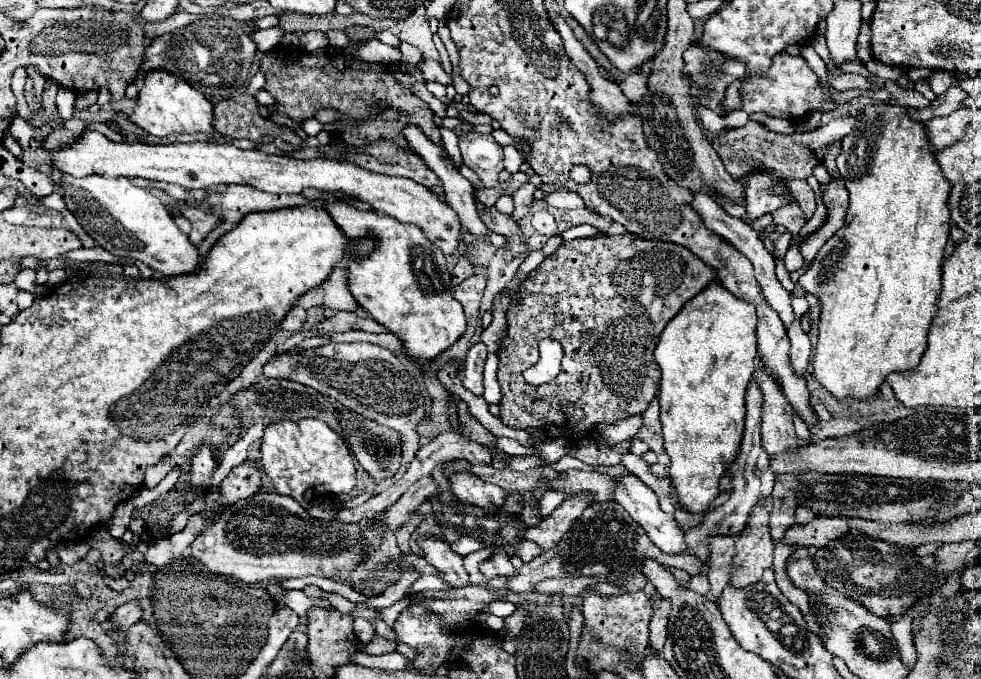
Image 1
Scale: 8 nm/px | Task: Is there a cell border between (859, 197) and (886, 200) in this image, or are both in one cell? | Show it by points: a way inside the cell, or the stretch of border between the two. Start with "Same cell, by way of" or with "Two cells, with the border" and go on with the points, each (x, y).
Same cell, by way of (872, 200)

